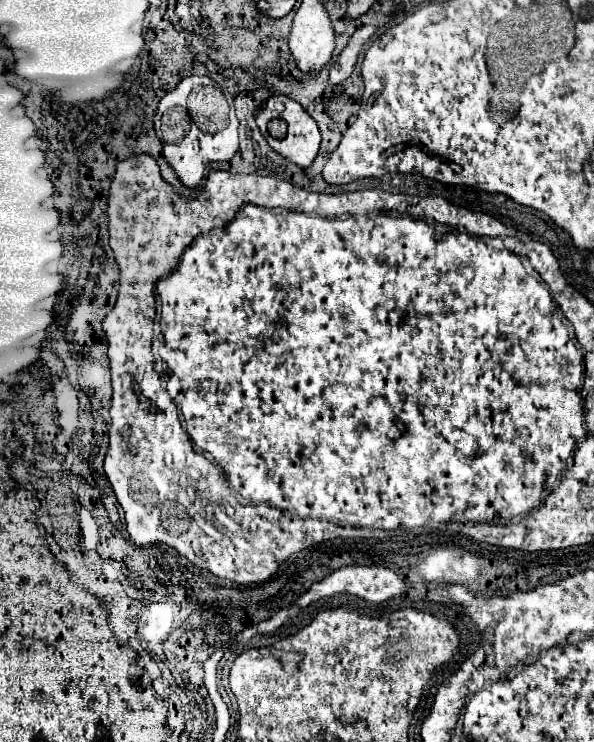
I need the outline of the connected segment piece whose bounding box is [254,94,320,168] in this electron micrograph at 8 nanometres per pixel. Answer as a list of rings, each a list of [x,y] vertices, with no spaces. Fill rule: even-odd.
[[[282,94],[270,96],[270,98],[264,102],[264,106],[260,108],[260,112],[254,116],[254,120],[256,120],[260,132],[266,136],[268,144],[270,144],[278,154],[282,154],[284,158],[288,158],[290,162],[294,162],[294,164],[298,164],[298,166],[302,166],[302,168],[306,168],[306,166],[310,166],[310,164],[314,162],[314,158],[316,158],[316,154],[318,154],[318,148],[320,148],[320,130],[318,130],[316,120],[314,120],[296,100],[292,100],[292,98],[288,98],[288,96],[282,96]],[[274,118],[282,118],[282,120],[288,122],[288,134],[286,134],[286,138],[282,138],[282,140],[272,138],[272,136],[268,134],[268,130],[266,130],[266,124],[268,124],[270,120],[274,120]]]

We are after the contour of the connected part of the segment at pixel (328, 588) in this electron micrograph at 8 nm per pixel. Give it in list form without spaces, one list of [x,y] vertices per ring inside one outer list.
[[[344,566],[344,568],[338,568],[334,570],[332,574],[328,574],[324,580],[320,582],[314,582],[310,586],[310,590],[306,590],[300,598],[297,599],[295,605],[298,608],[306,608],[310,602],[318,600],[318,598],[324,598],[324,596],[332,596],[332,594],[340,594],[340,592],[346,592],[346,594],[354,594],[366,602],[372,602],[372,604],[380,604],[384,600],[390,600],[394,596],[400,596],[404,592],[404,582],[396,576],[396,572],[392,572],[390,568],[384,568],[384,566]]]

